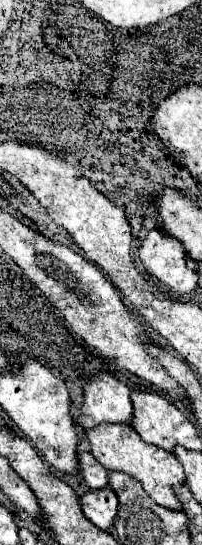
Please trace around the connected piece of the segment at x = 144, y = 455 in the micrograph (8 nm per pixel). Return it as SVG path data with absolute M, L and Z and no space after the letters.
M99 424L87 430L85 436L91 446L89 452L95 456L99 464L103 464L109 470L119 470L119 472L127 472L129 476L135 476L135 480L143 484L145 492L159 506L181 510L181 502L173 494L173 484L185 484L185 472L171 452L145 444L129 424Z

